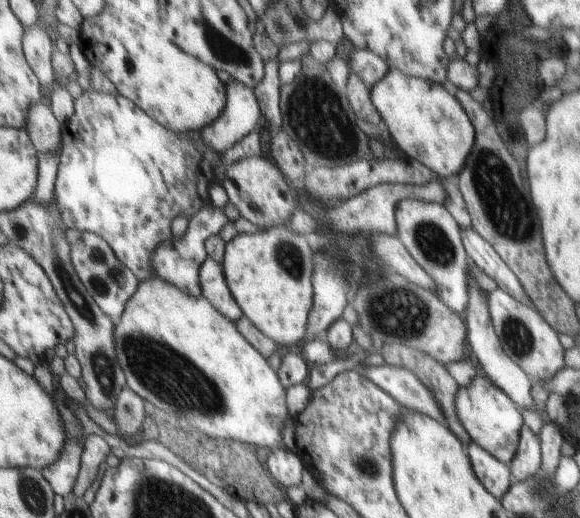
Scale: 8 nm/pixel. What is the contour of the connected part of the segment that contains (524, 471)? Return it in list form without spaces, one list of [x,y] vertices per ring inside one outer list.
[[[529,427],[522,428],[522,442],[515,460],[509,464],[513,482],[524,481],[541,472],[541,443],[539,435]]]

